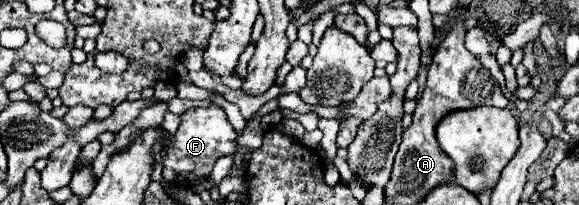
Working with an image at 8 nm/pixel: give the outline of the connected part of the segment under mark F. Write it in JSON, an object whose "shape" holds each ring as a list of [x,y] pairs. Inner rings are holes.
{"shape":[[[208,105],[208,107],[198,107],[186,111],[186,115],[180,117],[180,127],[174,135],[168,135],[168,147],[166,147],[166,157],[162,161],[162,177],[170,185],[178,187],[194,187],[200,181],[208,179],[212,173],[212,167],[218,157],[232,155],[236,151],[236,131],[226,119],[226,113],[218,105]]]}

